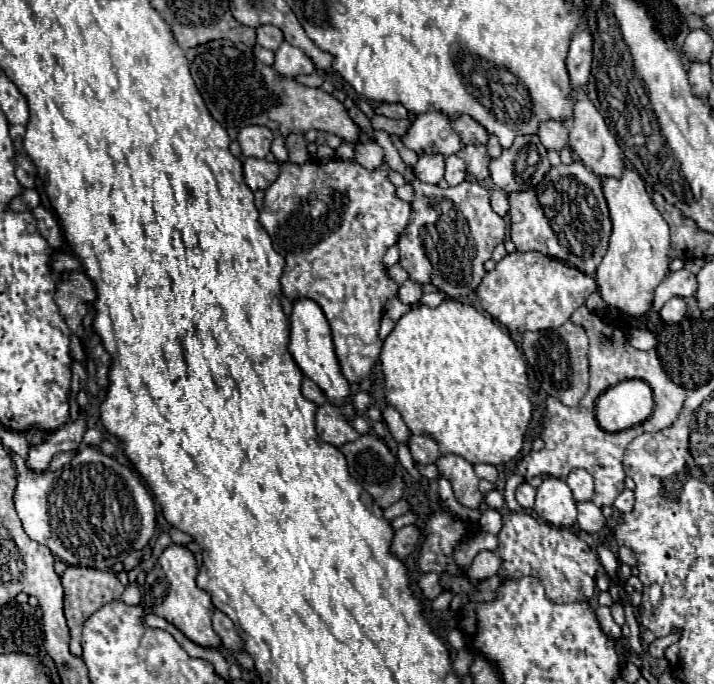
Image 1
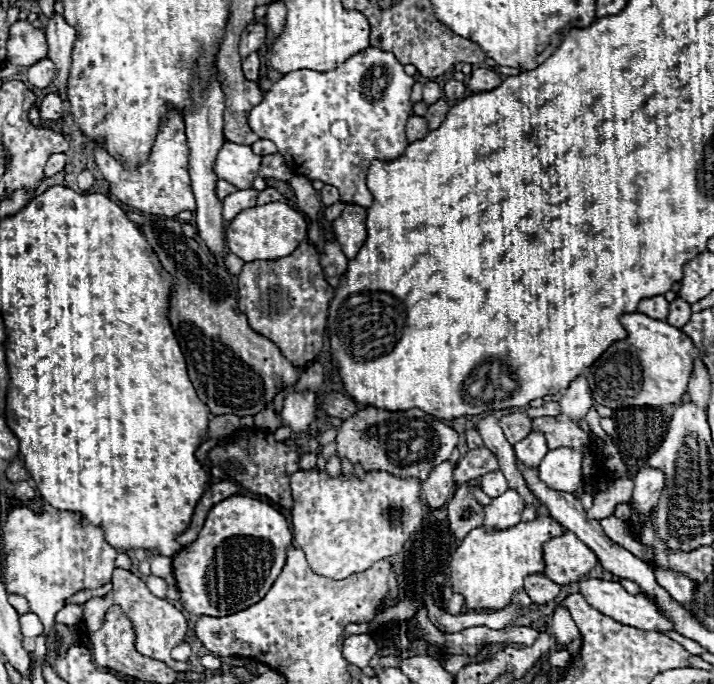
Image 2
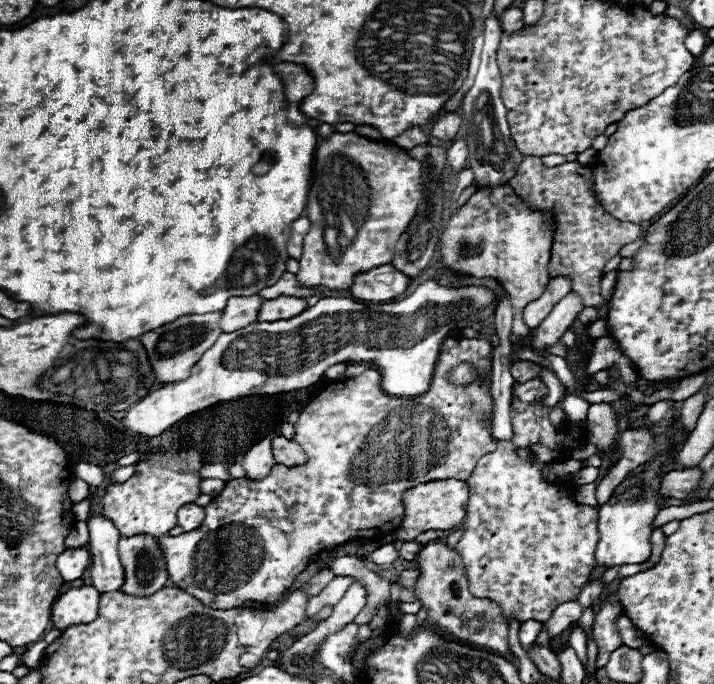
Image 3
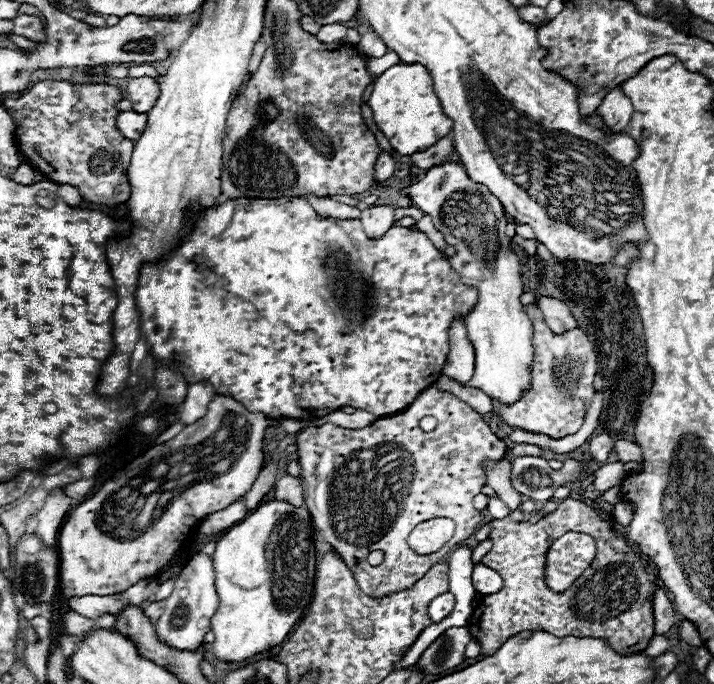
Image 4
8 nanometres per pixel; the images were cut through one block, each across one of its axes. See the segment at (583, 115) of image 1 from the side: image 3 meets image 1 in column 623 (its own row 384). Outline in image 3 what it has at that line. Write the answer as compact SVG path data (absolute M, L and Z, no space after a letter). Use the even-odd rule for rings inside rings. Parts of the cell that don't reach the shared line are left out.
M220 312L192 314L192 316L180 318L176 322L170 322L170 324L156 328L156 330L146 332L140 338L140 342L144 342L144 350L148 354L148 362L152 366L152 374L154 374L154 384L168 386L168 384L176 384L176 382L188 378L190 368L204 356L204 352L222 334L218 320L220 320Z

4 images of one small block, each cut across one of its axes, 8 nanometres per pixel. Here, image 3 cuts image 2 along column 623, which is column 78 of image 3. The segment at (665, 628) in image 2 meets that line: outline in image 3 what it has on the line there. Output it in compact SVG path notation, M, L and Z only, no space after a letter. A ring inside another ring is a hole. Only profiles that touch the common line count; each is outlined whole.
M94 586L66 588L52 604L52 624L58 630L66 630L72 624L88 624L98 616L100 592Z

